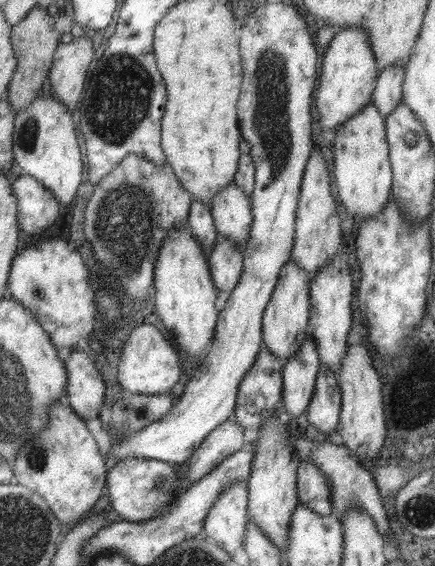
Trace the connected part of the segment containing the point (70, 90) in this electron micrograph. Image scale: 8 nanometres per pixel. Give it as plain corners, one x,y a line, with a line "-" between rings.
90,35
74,38
70,43
57,47
48,78
53,97
57,97
69,111
73,112
83,97
85,78
95,52

